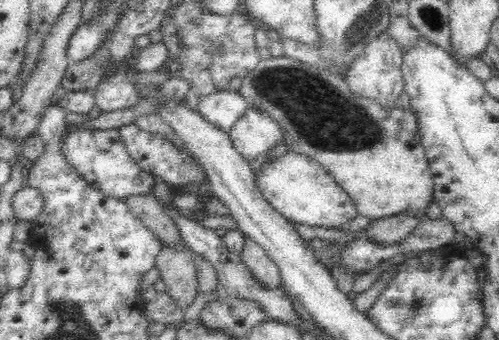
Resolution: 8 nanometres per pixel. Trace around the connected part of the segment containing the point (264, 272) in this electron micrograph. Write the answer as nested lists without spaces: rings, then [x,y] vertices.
[[[247,235],[244,236],[242,251],[239,254],[243,263],[251,270],[253,278],[263,288],[274,290],[282,286],[281,274],[277,264],[258,243],[255,243]]]

